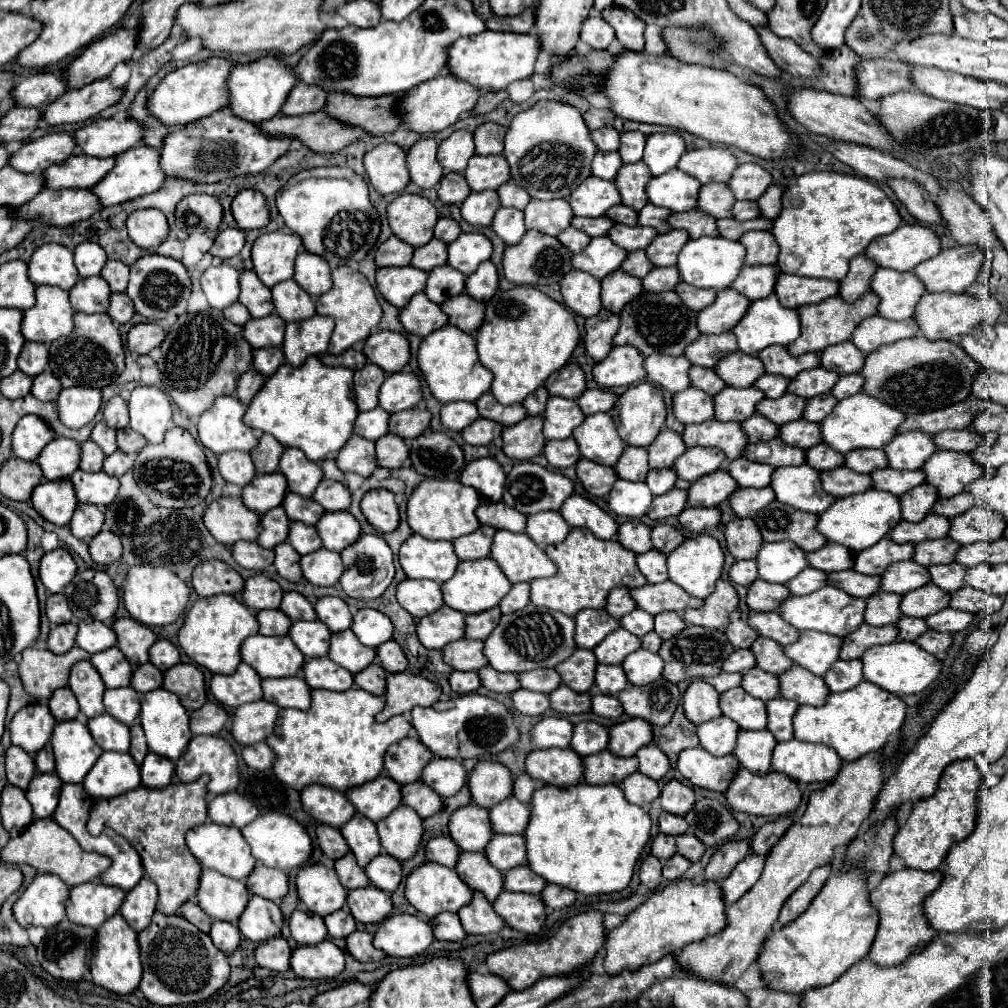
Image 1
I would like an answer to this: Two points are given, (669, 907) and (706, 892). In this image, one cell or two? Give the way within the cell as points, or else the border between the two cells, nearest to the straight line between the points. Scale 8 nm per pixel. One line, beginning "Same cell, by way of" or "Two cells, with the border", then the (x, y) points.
Same cell, by way of (685, 900)

